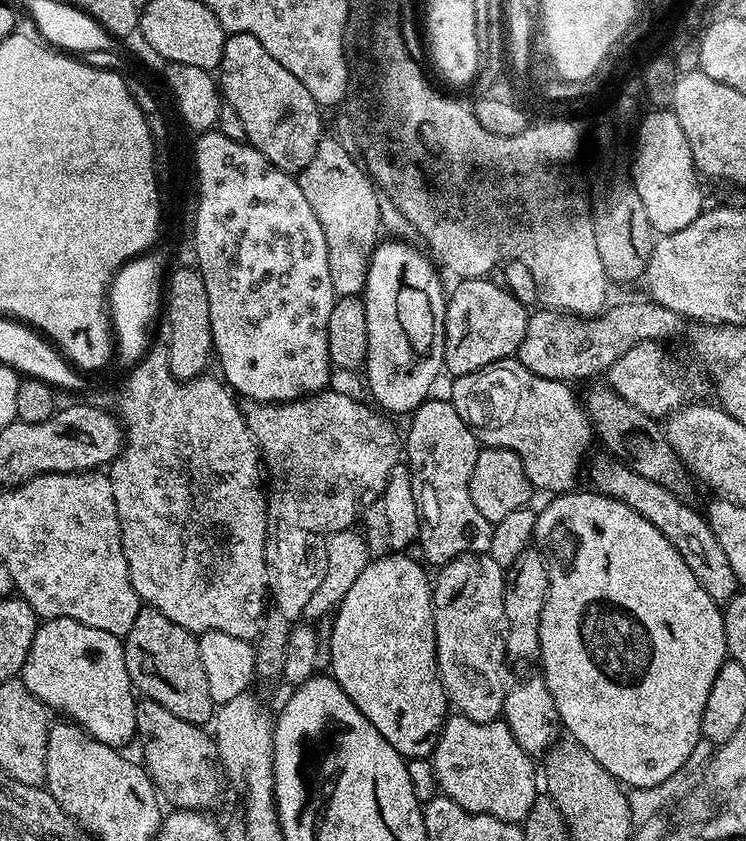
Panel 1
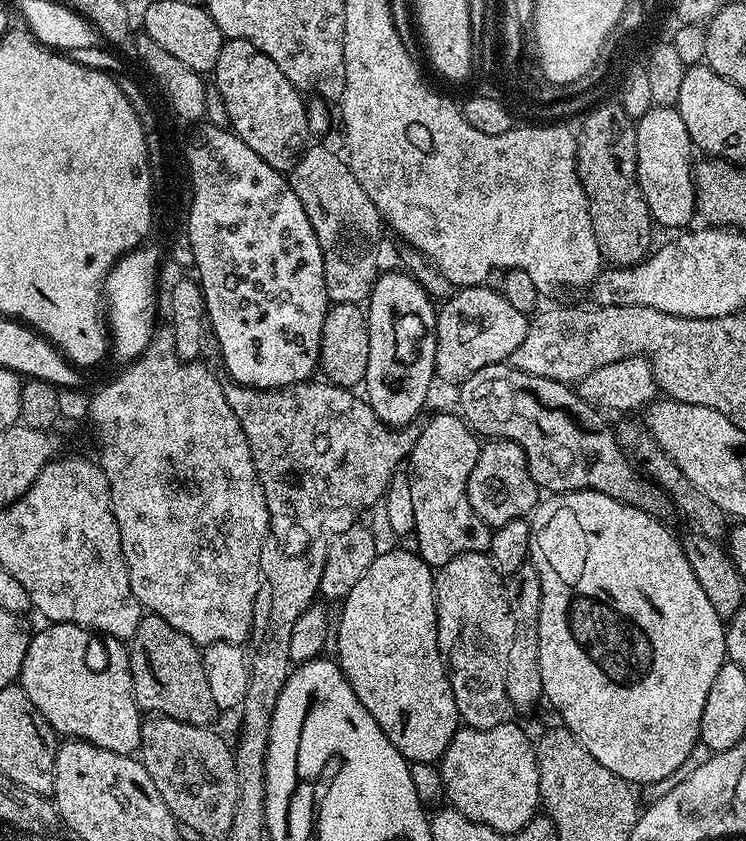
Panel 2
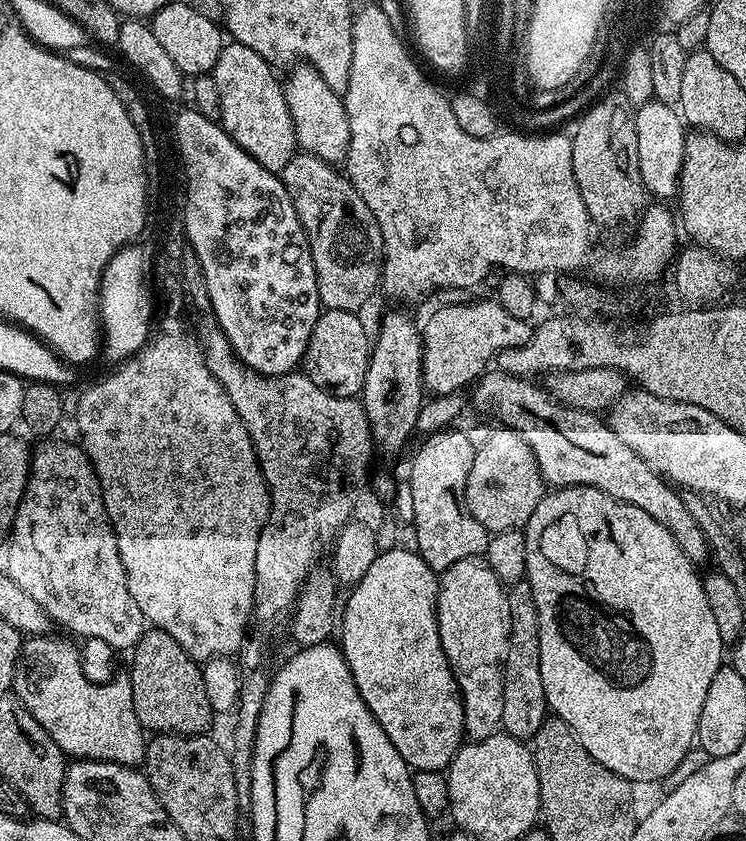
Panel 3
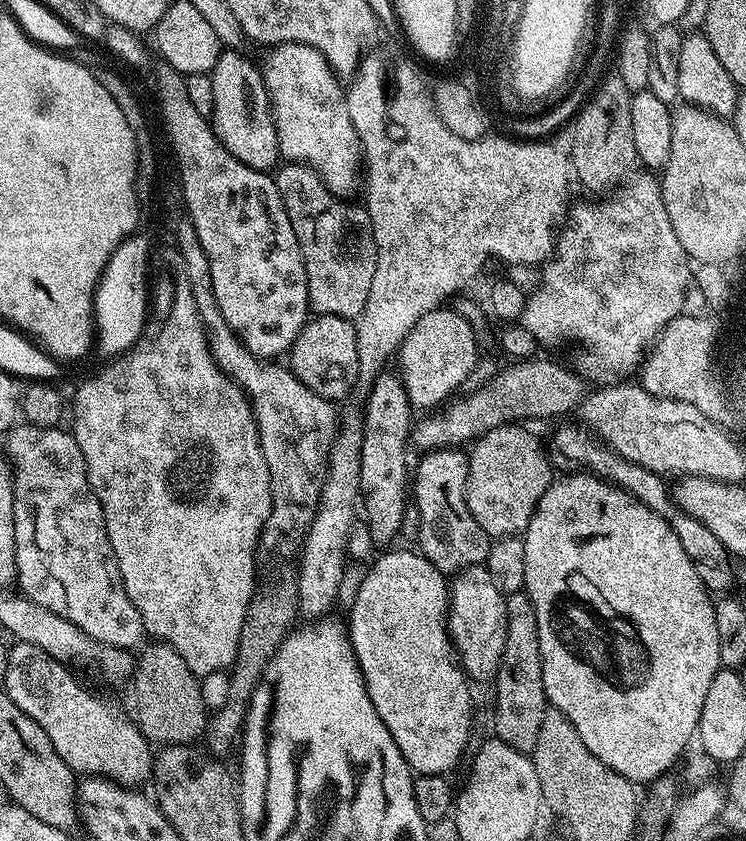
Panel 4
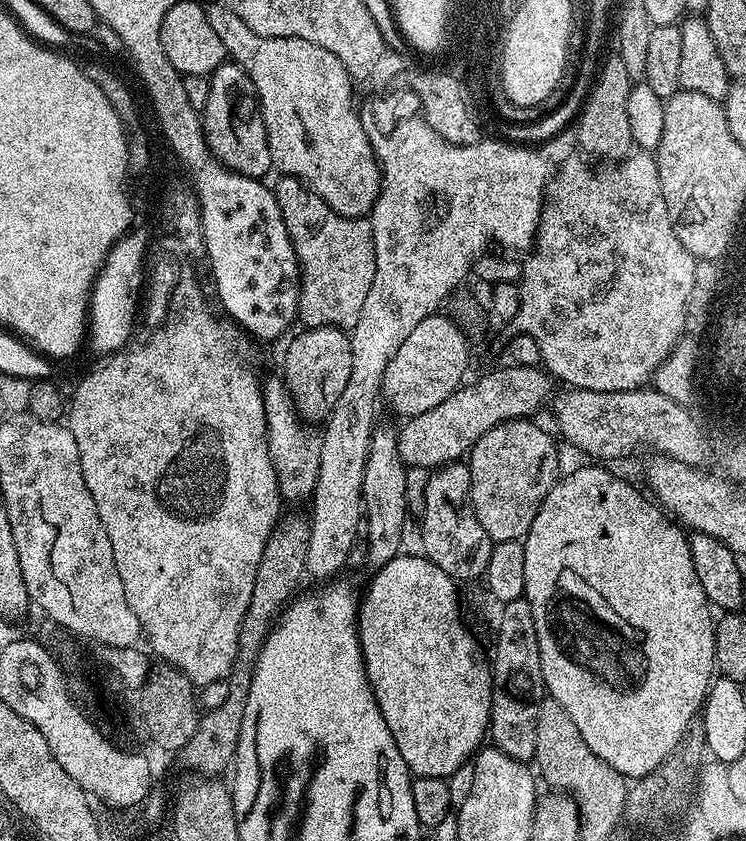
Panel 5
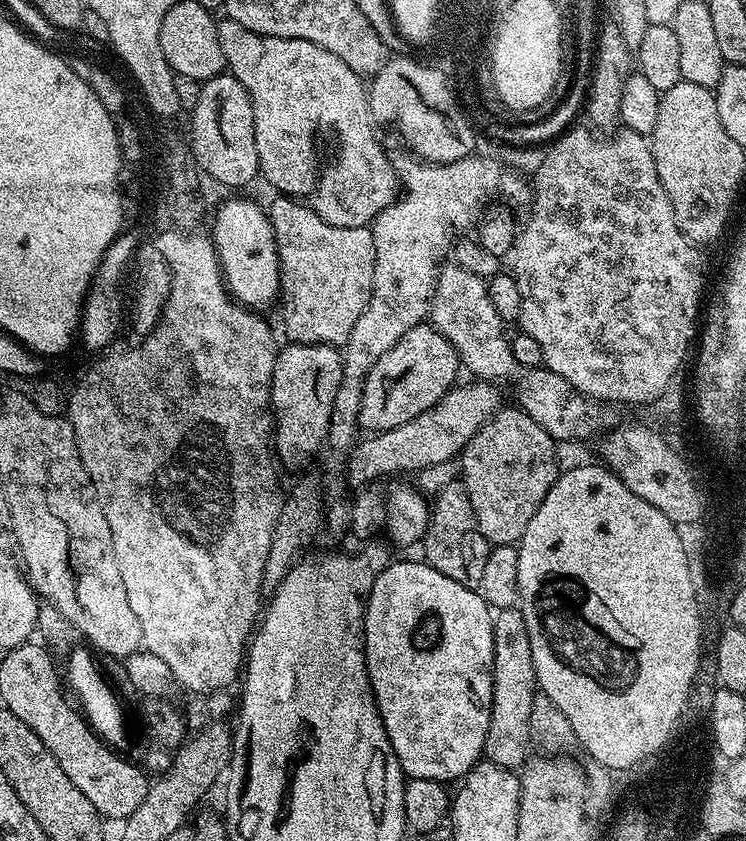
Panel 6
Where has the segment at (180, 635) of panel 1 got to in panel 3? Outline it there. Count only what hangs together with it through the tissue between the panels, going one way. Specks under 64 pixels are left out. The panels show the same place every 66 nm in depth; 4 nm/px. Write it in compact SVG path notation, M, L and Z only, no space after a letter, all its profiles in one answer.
M149 627L142 634L142 638L131 649L132 693L134 694L134 714L138 714L140 725L152 734L175 734L177 736L199 736L209 731L214 713L210 702L206 699L206 685L202 683L201 665L192 659L170 634L166 634L161 628Z

